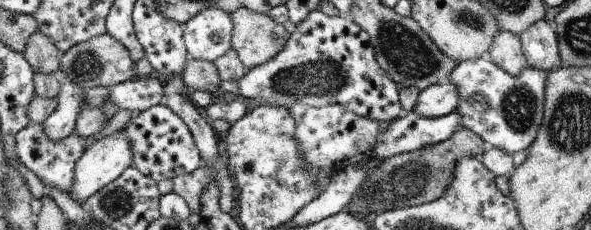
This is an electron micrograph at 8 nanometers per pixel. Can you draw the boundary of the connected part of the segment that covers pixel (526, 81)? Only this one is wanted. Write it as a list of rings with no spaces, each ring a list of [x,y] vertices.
[[[488,56],[463,60],[451,70],[447,81],[458,91],[459,99],[456,112],[460,115],[460,125],[479,135],[488,146],[495,146],[513,155],[528,149],[533,143],[544,116],[544,93],[547,72],[541,68],[525,66],[517,75],[509,75]]]

